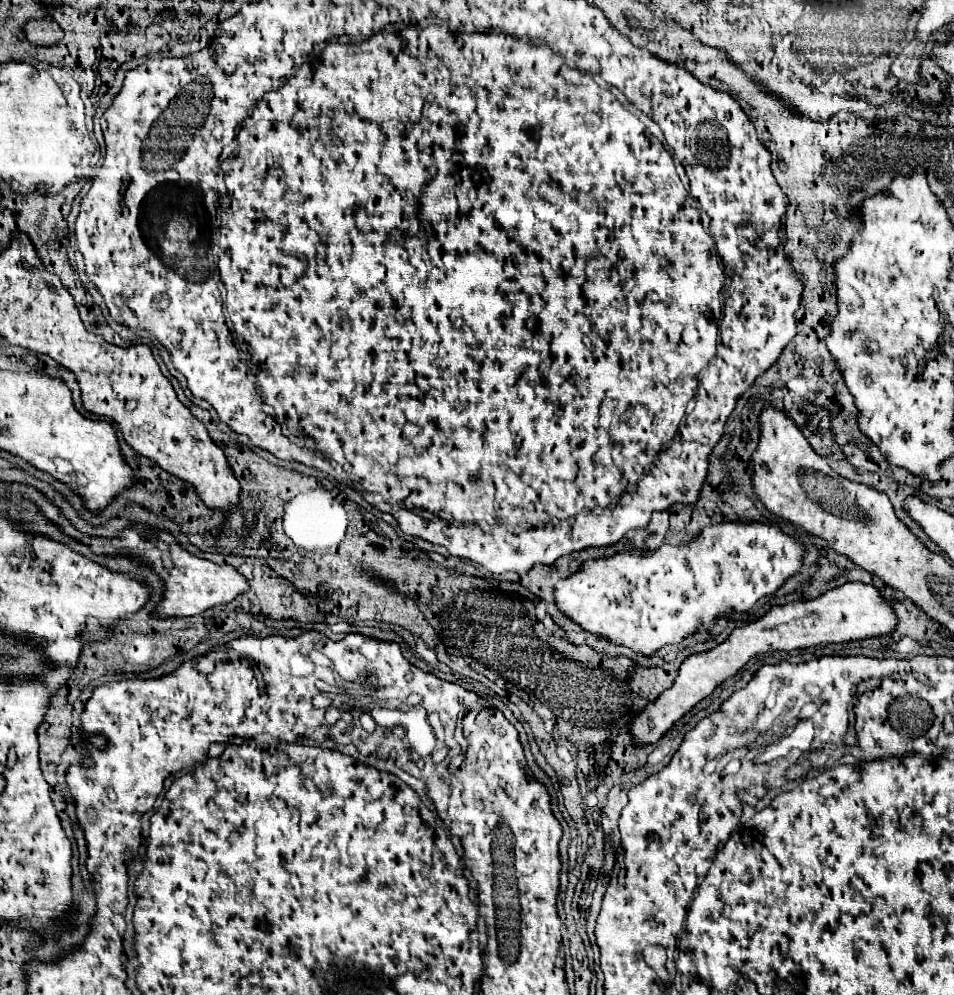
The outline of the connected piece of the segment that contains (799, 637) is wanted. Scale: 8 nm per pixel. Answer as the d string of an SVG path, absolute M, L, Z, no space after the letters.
M845 583L843 587L831 589L811 601L795 601L783 607L771 607L761 619L737 627L729 635L729 639L717 645L715 649L687 657L681 663L673 687L663 691L653 703L649 703L639 715L635 715L629 721L631 743L637 747L655 745L677 719L681 719L701 699L711 695L717 685L733 677L751 657L759 653L793 651L823 643L827 645L827 643L859 641L869 637L883 637L883 635L893 635L895 627L897 627L897 615L891 603L881 595L877 587L865 583Z

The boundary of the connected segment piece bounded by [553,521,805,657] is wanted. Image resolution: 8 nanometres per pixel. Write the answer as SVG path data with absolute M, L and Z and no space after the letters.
M715 523L701 529L699 535L685 545L661 545L655 551L633 549L605 559L587 559L575 575L555 585L553 597L557 609L585 631L649 657L665 645L677 645L685 637L695 635L701 625L705 631L711 631L719 617L749 611L755 601L773 595L789 577L801 571L803 555L805 545L783 533L775 523Z

